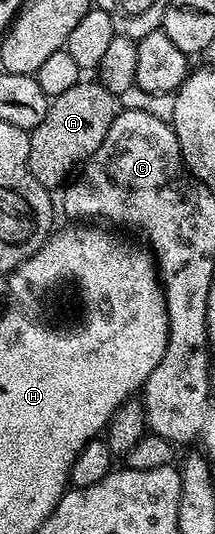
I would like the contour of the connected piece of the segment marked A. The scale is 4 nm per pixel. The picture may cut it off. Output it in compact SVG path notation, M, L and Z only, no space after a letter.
M82 79L70 87L70 91L51 98L46 119L30 131L28 138L28 166L34 179L38 179L46 190L59 190L90 159L90 155L102 147L102 139L106 139L106 131L110 131L110 123L114 123L117 112L117 94L106 91L106 87L102 87L96 79Z

